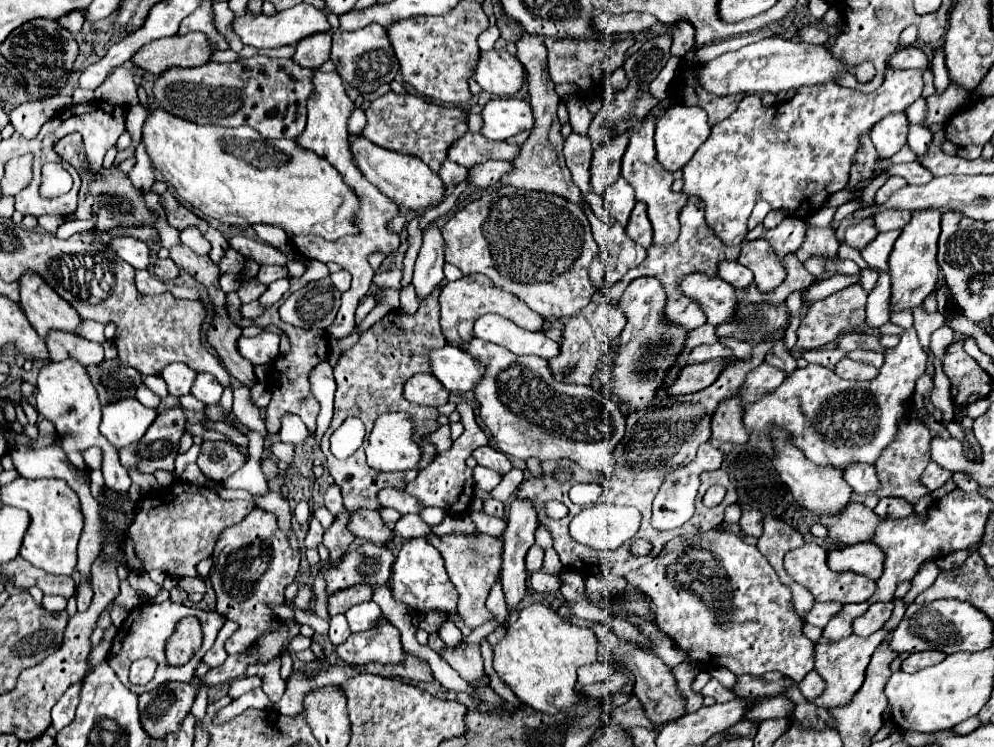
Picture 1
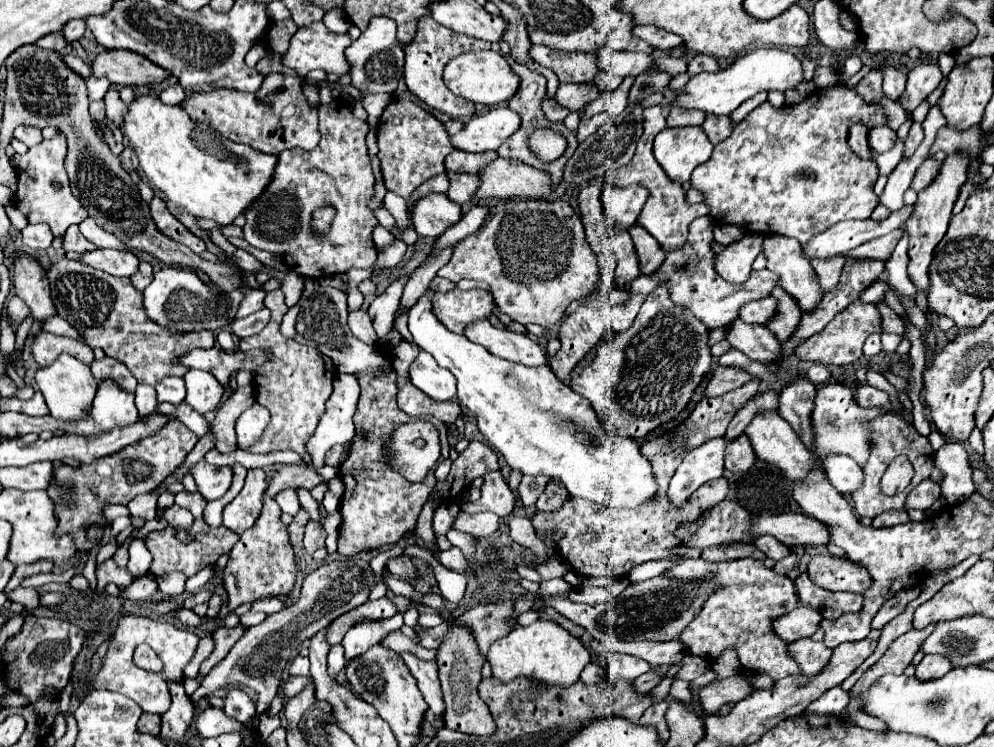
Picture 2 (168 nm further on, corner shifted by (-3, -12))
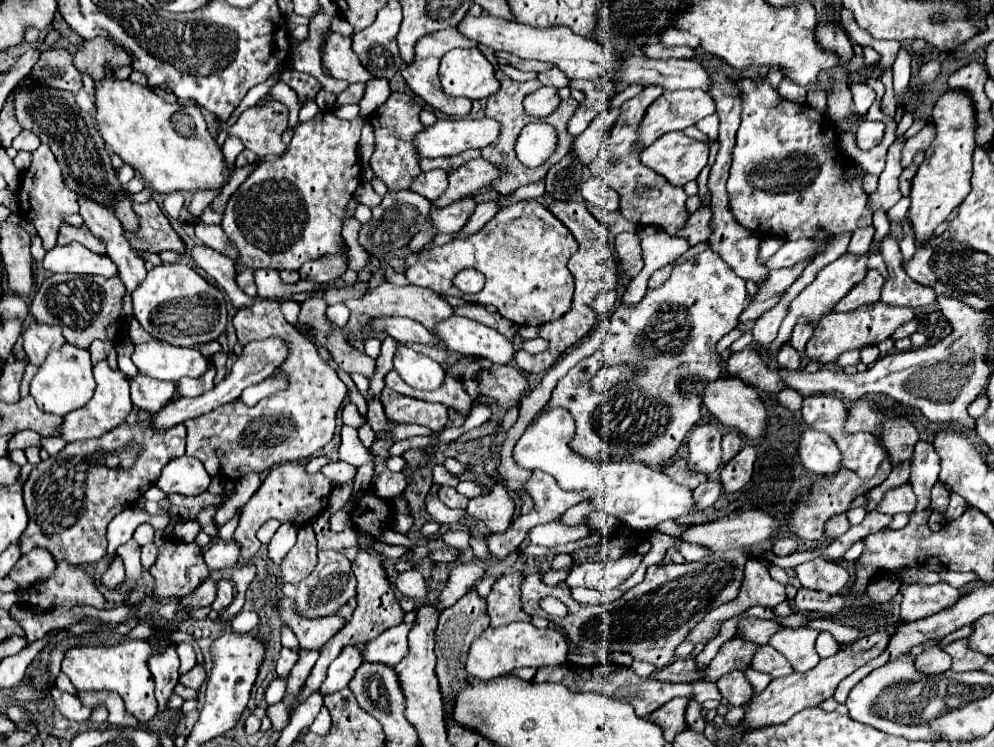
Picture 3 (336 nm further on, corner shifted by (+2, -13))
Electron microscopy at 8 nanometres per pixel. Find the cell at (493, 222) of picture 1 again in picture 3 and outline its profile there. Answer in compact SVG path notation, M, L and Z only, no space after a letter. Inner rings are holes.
M523 200L523 202L515 202L507 208L503 208L501 212L497 212L495 218L491 222L487 222L485 228L481 228L479 232L475 232L467 238L457 238L449 244L433 246L433 248L421 252L419 260L407 268L405 276L407 276L409 284L431 288L439 294L457 296L457 298L463 298L465 302L473 302L473 304L481 304L481 306L493 304L503 318L507 318L509 322L513 322L517 326L541 326L545 322L561 318L571 308L573 276L567 270L567 262L575 252L577 252L575 238L571 238L571 232L547 210L547 206L543 206L539 202ZM463 268L477 268L479 272L485 274L485 288L479 294L463 294L453 286L453 282L451 282L453 276Z

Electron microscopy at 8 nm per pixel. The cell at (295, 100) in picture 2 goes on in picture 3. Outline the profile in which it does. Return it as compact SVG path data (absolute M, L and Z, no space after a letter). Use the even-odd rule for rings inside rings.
M279 102L253 106L247 108L229 128L229 136L239 136L243 146L255 152L261 160L267 156L281 156L285 154L281 136L287 130L287 118L289 110Z

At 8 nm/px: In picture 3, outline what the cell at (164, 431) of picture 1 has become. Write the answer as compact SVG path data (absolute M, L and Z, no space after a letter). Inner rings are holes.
M123 422L123 426L109 430L101 438L71 442L59 454L49 456L47 460L39 462L31 470L29 480L23 486L23 500L27 506L27 514L29 514L29 524L21 538L21 552L25 554L31 548L41 546L41 548L49 550L55 560L69 560L75 566L95 564L101 558L105 558L107 556L107 538L105 538L107 524L119 512L133 506L151 486L155 486L163 466L171 458L185 454L185 438L187 438L187 430L183 424L173 426L171 430L139 430L139 424L129 426L127 422ZM69 474L85 474L83 496L77 500L79 506L73 508L73 500L71 500L71 512L79 512L79 518L71 528L69 528Z

